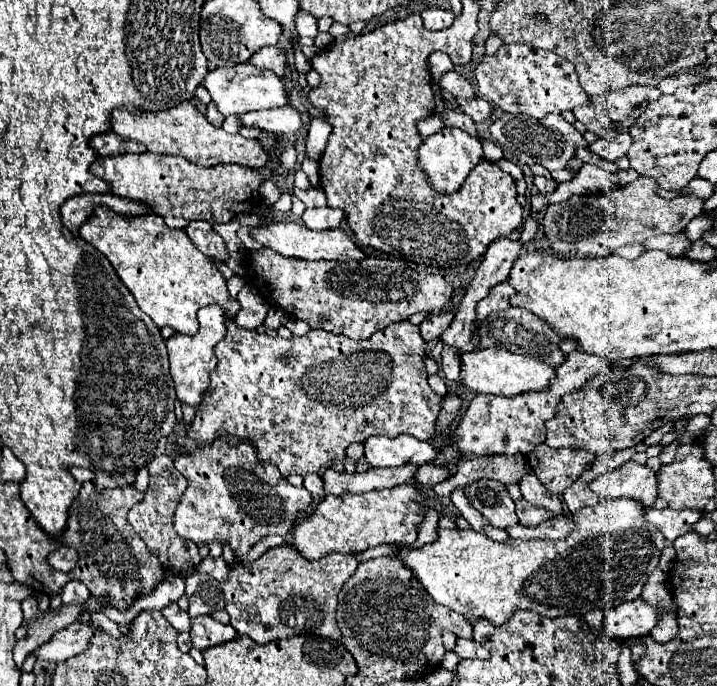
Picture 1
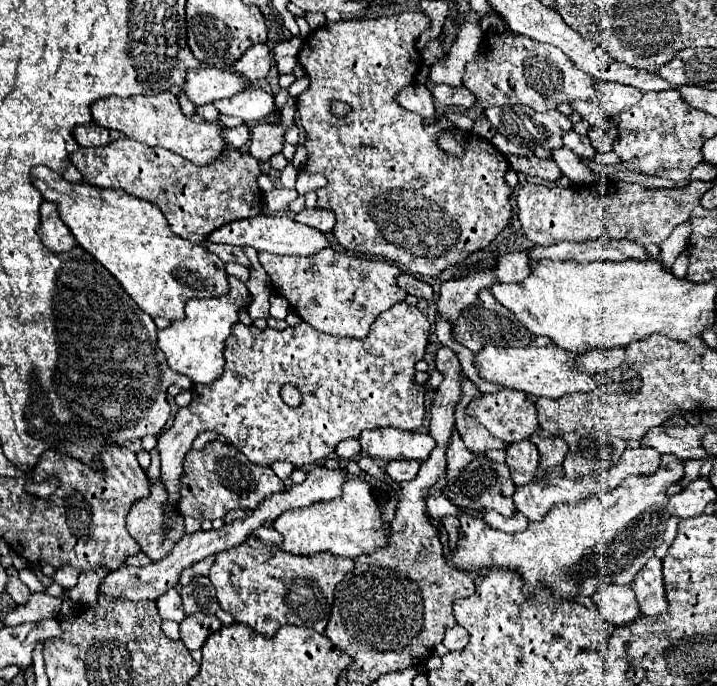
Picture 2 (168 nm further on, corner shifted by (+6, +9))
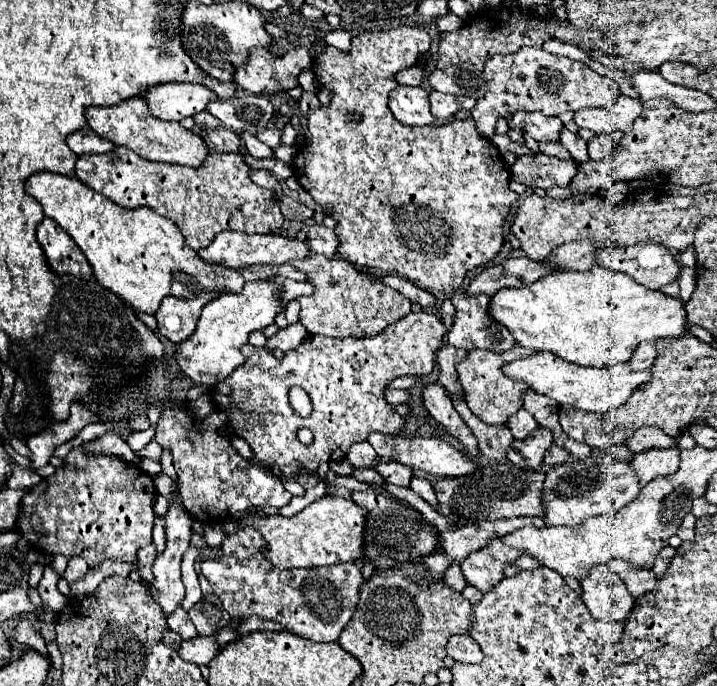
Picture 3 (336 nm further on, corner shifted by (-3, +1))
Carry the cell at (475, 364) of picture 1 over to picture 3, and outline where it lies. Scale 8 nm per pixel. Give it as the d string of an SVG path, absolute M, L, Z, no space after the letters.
M534 353L526 359L512 361L504 365L504 373L508 377L514 377L516 381L526 381L536 393L546 395L554 399L558 405L572 405L576 409L594 411L594 413L606 413L610 409L620 407L626 403L626 399L632 395L632 391L650 381L650 369L644 371L632 371L628 363L620 363L614 367L580 367L574 363L566 363L554 353Z

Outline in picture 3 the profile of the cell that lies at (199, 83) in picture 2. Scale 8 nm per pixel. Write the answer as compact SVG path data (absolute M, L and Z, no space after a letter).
M160 83L142 91L142 97L148 103L150 115L162 121L182 121L204 111L216 93L196 83Z

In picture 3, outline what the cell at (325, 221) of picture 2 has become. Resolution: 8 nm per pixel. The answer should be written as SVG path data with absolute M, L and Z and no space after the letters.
M314 225L314 227L302 227L296 235L298 241L306 243L310 247L312 253L322 253L326 257L334 257L336 255L336 247L338 247L338 237L332 229L324 227L324 225Z

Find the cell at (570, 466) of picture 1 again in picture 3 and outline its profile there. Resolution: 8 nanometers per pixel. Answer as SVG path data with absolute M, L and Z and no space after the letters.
M552 445L546 455L544 455L544 463L554 467L554 465L562 465L568 461L568 451L564 447L558 447L558 445Z

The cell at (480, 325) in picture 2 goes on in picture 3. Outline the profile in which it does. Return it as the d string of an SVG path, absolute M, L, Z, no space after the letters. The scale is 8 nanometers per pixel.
M462 291L462 293L454 293L450 297L450 301L456 309L454 325L448 333L448 343L450 345L466 349L466 351L470 351L470 349L490 349L490 351L496 351L496 353L508 351L516 345L512 333L504 325L500 325L500 323L496 323L488 317L488 305L490 305L488 295L482 295L482 293L480 295L470 295L470 293Z

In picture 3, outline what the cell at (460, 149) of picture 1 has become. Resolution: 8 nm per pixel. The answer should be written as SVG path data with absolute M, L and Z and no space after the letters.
M396 87L390 91L390 111L404 125L432 125L428 93L422 87Z

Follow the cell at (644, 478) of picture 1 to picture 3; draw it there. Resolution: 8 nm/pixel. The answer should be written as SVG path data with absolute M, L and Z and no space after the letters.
M650 449L646 453L638 453L632 459L632 465L640 477L640 485L644 487L656 477L666 477L678 471L680 465L680 449Z

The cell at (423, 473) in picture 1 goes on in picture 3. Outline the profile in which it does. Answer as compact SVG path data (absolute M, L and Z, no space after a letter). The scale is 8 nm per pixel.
M378 461L374 465L374 469L382 475L382 479L390 485L400 485L400 487L410 487L410 479L412 479L412 469L396 463L396 461Z

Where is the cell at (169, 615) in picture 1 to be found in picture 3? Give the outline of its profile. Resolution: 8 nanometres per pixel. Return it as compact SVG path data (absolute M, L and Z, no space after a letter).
M178 607L178 609L166 619L166 623L168 623L168 629L174 631L174 633L178 633L182 639L194 639L194 637L198 635L196 629L194 629L194 623L190 621L188 613L186 613L182 607Z

